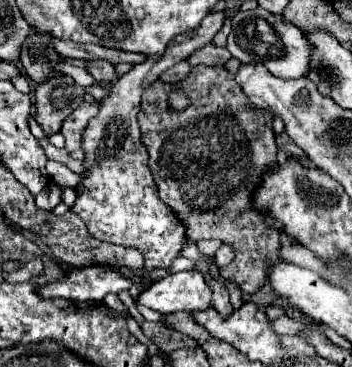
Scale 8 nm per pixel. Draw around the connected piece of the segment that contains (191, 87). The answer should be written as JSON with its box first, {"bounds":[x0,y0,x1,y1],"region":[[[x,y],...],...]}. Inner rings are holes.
{"bounds":[138,65,280,293],"region":[[[196,65],[192,71],[178,83],[152,83],[142,93],[138,125],[142,131],[142,141],[150,153],[150,169],[160,191],[160,199],[182,219],[188,239],[220,239],[226,245],[234,247],[234,261],[220,269],[220,275],[232,283],[238,283],[244,293],[256,293],[266,283],[264,267],[268,261],[280,259],[280,233],[264,223],[262,213],[252,209],[250,195],[260,183],[260,175],[272,163],[276,163],[276,141],[272,131],[270,111],[258,109],[250,103],[246,93],[234,81],[234,75],[222,65],[208,67]],[[170,91],[186,93],[190,105],[182,111],[172,111],[168,105]]]}

